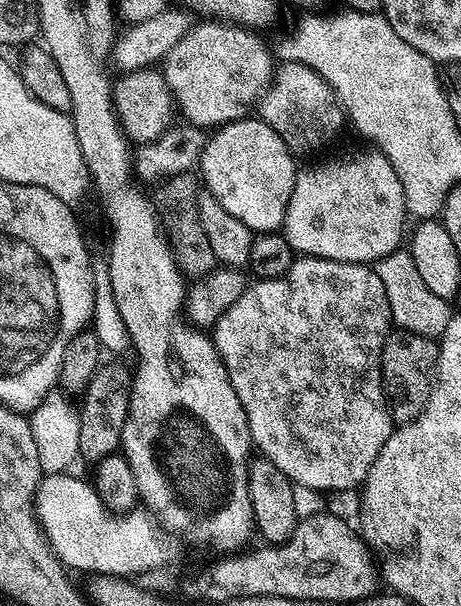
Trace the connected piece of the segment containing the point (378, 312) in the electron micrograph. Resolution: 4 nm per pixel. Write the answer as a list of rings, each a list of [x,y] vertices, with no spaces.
[[[311,257],[293,258],[290,269],[284,275],[273,279],[256,279],[249,282],[247,289],[222,313],[214,328],[216,352],[226,365],[226,373],[230,377],[230,385],[234,385],[234,393],[238,393],[238,401],[242,401],[242,409],[246,413],[248,428],[252,434],[255,450],[263,458],[274,461],[282,473],[291,479],[297,487],[309,487],[321,493],[334,490],[350,490],[359,488],[370,473],[370,465],[374,465],[374,457],[382,453],[382,445],[392,436],[394,424],[388,406],[388,397],[384,393],[384,378],[380,372],[382,349],[393,330],[390,305],[386,301],[386,289],[382,289],[382,281],[378,273],[367,263],[343,263],[333,259],[313,259]]]

